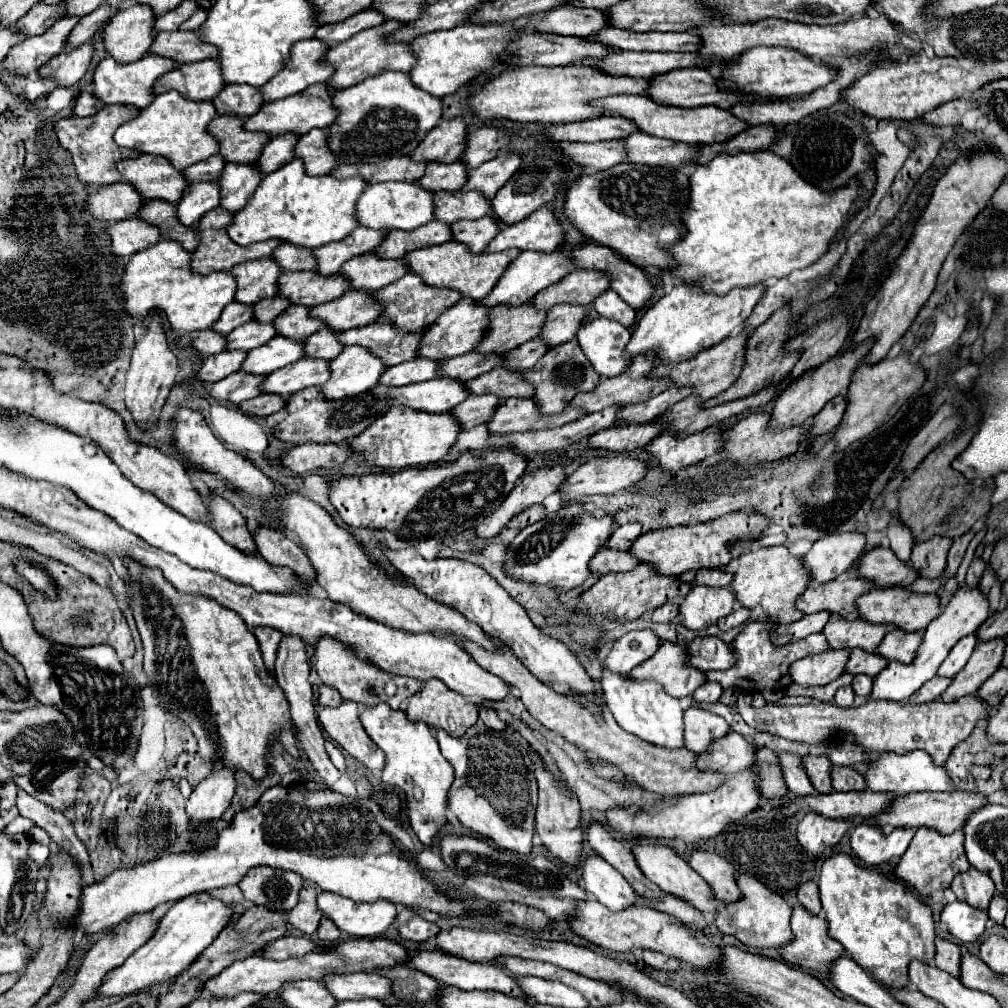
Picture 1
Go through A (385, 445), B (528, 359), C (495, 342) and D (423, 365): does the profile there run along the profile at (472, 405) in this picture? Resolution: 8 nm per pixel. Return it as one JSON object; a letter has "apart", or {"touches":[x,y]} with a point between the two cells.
{"A":{"touches":[457,419]},"B":"apart","C":"apart","D":"apart"}

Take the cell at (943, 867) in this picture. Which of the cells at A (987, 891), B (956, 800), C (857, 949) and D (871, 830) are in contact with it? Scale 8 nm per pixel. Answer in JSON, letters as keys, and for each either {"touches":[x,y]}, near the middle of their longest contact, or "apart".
{"A":{"touches":[958,874]},"B":{"touches":[939,831]},"C":{"touches":[912,888]},"D":{"touches":[908,845]}}

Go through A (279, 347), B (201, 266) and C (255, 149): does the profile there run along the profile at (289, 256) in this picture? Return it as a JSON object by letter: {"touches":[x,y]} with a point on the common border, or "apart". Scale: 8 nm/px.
{"A":"apart","B":{"touches":[276,248]},"C":"apart"}

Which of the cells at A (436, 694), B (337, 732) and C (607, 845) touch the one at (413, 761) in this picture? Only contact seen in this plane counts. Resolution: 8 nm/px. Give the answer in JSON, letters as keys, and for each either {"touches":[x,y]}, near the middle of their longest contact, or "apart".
{"A":{"touches":[418,720]},"B":{"touches":[370,737]},"C":"apart"}

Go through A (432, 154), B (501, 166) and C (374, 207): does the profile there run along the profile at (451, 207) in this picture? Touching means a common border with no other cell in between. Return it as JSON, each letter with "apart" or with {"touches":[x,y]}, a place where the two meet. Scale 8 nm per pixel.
{"A":"apart","B":{"touches":[479,190]},"C":{"touches":[434,205]}}

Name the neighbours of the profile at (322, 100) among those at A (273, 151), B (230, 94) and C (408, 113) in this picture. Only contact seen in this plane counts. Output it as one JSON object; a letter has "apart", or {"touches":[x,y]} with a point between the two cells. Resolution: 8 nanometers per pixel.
{"A":{"touches":[286,133]},"B":{"touches":[257,111]},"C":{"touches":[335,108]}}

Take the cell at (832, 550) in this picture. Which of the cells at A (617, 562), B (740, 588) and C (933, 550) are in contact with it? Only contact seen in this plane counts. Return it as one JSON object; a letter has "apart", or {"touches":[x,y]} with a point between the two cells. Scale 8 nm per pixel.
{"A":"apart","B":{"touches":[808,570]},"C":"apart"}

